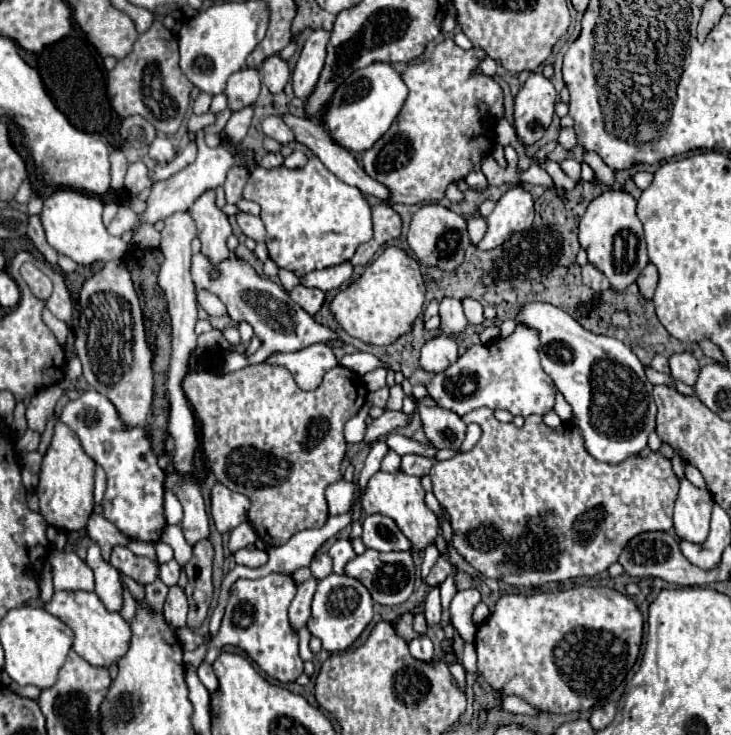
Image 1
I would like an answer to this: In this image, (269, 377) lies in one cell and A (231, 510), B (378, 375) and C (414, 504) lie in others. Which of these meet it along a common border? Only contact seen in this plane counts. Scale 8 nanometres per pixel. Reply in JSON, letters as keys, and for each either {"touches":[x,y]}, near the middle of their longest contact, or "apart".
{"A":{"touches":[238,492]},"B":{"touches":[364,383]},"C":"apart"}

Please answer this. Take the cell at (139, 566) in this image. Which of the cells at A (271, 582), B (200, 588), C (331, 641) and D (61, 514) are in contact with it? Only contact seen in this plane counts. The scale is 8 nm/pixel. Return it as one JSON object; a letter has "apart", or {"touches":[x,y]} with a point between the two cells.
{"A":"apart","B":"apart","C":"apart","D":"apart"}

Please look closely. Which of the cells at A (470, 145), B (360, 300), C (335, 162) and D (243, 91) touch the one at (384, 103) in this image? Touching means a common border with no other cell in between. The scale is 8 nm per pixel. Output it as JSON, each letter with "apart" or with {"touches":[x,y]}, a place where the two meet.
{"A":{"touches":[395,116]},"B":"apart","C":{"touches":[332,138]},"D":"apart"}

